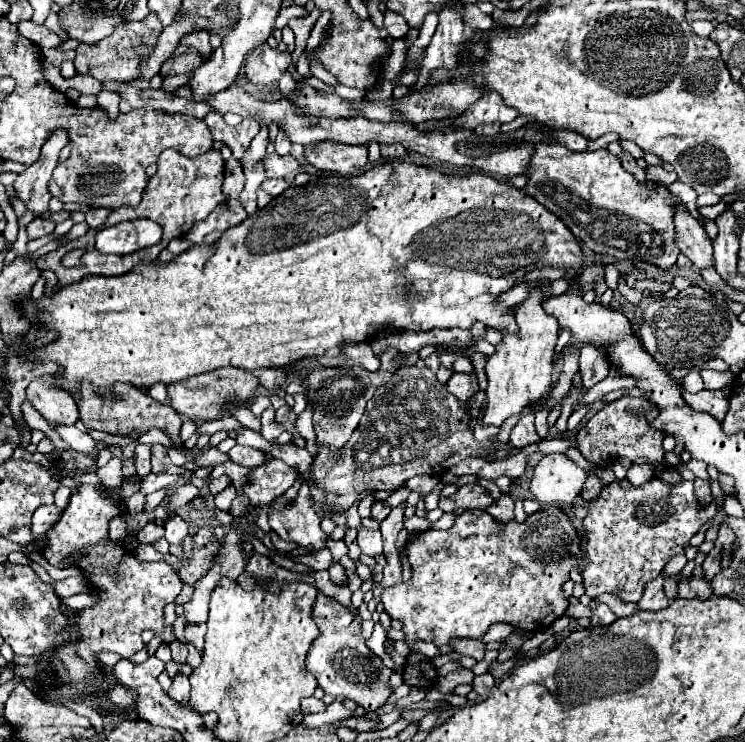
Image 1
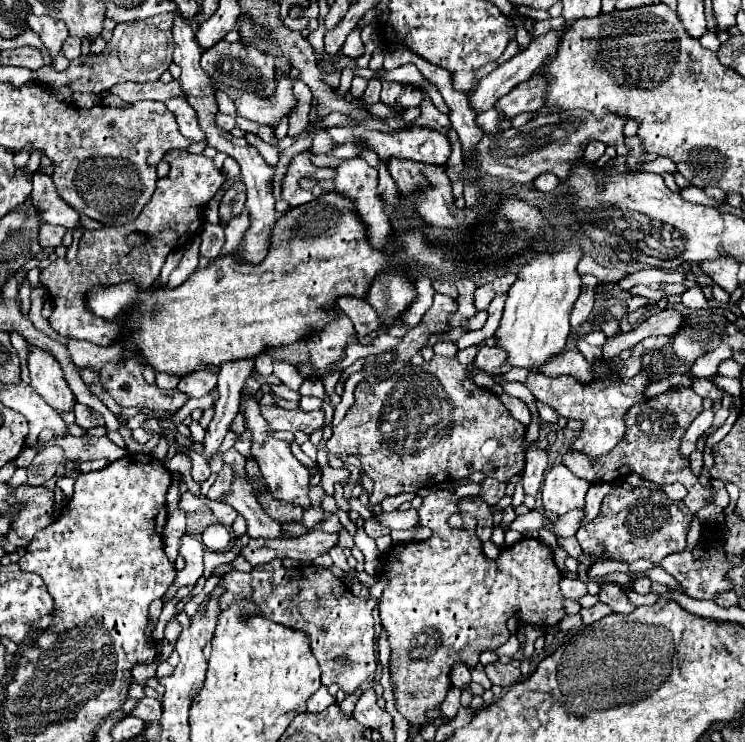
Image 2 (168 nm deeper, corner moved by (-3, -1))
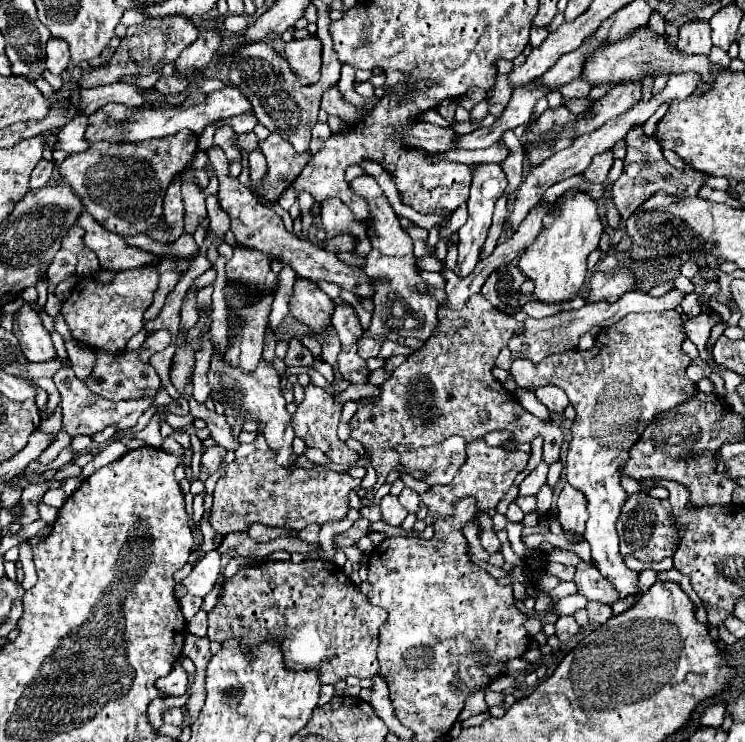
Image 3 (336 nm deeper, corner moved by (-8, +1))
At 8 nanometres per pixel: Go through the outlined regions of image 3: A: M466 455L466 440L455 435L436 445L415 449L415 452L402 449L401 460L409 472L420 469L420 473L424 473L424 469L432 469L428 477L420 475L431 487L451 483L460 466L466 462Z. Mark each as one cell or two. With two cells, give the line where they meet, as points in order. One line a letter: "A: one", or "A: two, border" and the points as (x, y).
A: one

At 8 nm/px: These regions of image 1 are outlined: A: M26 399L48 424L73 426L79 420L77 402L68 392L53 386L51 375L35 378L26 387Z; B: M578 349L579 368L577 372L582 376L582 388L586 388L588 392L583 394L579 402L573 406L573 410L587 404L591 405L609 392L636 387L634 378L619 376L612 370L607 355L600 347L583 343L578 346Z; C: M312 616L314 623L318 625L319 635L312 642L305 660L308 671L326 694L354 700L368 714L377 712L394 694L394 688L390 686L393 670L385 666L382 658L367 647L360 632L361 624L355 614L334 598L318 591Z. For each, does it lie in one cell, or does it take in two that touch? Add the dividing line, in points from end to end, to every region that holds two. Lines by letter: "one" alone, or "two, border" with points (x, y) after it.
A: one
B: two, border (610, 367), (605, 377), (587, 389)
C: one

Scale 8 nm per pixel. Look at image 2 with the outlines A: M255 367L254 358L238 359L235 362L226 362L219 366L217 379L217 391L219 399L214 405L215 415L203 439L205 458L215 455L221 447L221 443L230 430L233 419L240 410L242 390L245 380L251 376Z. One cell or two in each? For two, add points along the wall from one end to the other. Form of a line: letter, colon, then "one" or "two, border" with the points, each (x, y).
A: one

